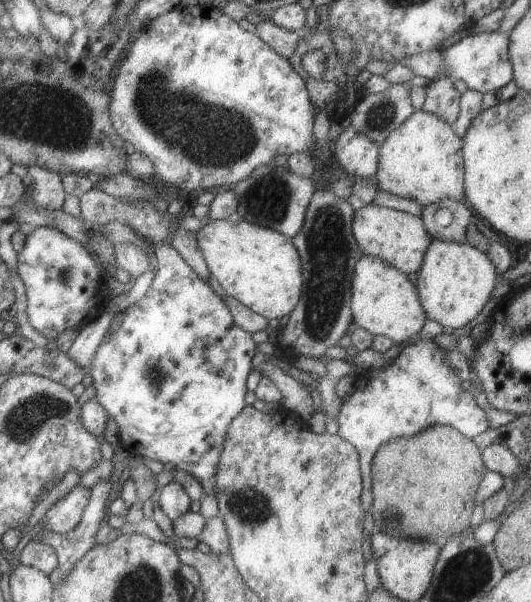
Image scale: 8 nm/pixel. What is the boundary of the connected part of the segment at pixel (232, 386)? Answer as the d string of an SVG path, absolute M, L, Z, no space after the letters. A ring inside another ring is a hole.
M157 244L154 249L154 257L158 261L158 268L155 271L150 287L140 299L122 310L123 316L118 328L108 334L107 340L103 341L102 339L100 341L96 351L94 351L94 357L90 361L89 374L92 376L92 384L96 391L95 399L97 403L100 403L101 407L104 407L106 414L115 421L118 427L118 442L130 455L141 456L162 464L170 463L174 468L184 471L192 478L195 478L204 491L203 496L214 496L214 471L216 471L220 451L223 449L228 425L247 406L244 400L245 395L248 393L245 380L247 375L251 373L251 362L256 353L256 347L250 333L234 324L228 307L212 291L209 283L204 279L200 279L170 245Z

